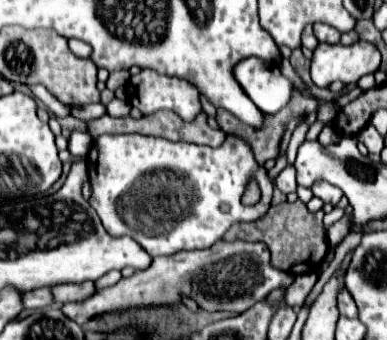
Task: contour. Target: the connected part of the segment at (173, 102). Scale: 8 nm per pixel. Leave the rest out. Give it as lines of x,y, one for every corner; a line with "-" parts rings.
142,69
138,75
130,77
128,103
142,111
142,115
152,115
160,109
172,109
184,121
190,121
200,113
200,91
190,81
180,77
168,77
154,69

